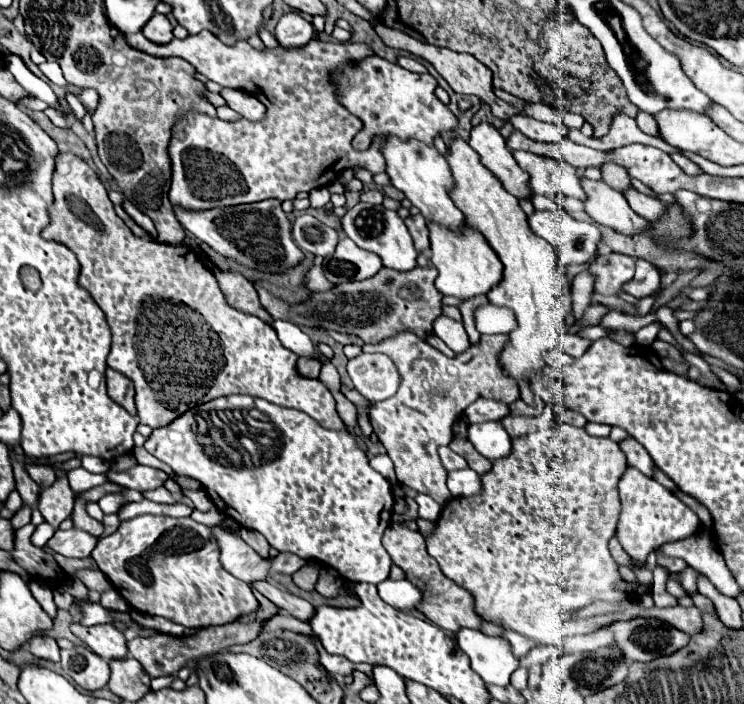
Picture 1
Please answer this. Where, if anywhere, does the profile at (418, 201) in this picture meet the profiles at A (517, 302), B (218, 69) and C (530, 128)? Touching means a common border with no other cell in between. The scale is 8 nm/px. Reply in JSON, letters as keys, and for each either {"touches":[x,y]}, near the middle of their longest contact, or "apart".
{"A":{"touches":[452,188]},"B":{"touches":[381,153]},"C":"apart"}

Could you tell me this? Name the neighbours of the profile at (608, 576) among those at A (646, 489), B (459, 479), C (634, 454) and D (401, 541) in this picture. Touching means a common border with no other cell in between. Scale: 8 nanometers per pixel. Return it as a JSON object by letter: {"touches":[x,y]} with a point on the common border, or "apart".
{"A":{"touches":[619,500]},"B":{"touches":[470,495]},"C":{"touches":[622,453]},"D":{"touches":[460,587]}}

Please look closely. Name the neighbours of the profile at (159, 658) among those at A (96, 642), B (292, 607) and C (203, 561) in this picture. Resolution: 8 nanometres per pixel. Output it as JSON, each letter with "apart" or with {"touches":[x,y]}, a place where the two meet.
{"A":{"touches":[127,647]},"B":{"touches":[267,598]},"C":{"touches":[216,625]}}

